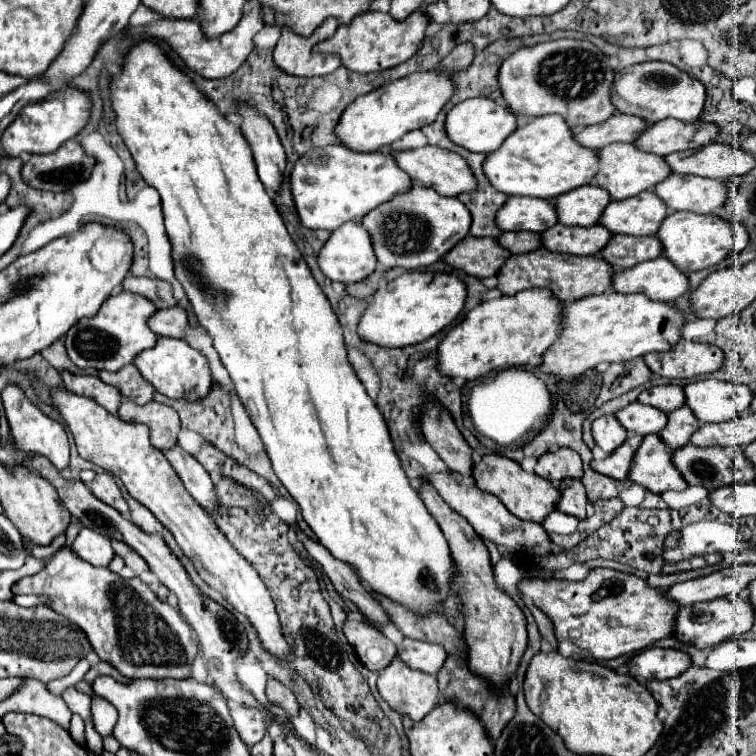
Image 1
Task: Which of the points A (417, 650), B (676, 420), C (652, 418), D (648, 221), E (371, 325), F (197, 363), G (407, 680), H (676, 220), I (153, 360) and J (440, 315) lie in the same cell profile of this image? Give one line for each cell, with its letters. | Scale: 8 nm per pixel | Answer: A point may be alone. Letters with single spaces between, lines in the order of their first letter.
A
B
C
D
E J
F I
G
H

